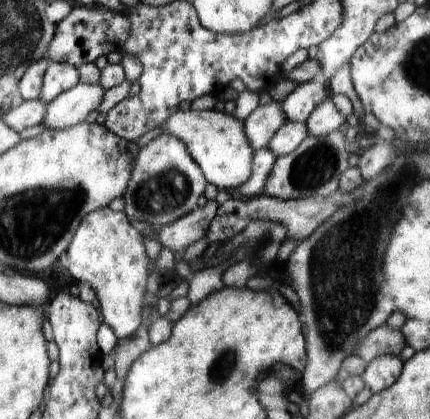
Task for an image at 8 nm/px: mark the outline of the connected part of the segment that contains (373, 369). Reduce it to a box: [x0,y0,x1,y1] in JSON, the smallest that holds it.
[361,355,404,394]

